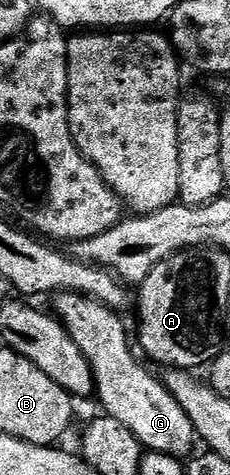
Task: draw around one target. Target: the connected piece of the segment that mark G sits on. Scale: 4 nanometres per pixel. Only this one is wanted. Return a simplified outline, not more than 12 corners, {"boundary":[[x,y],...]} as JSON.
{"boundary":[[78,292],[57,312],[89,359],[104,415],[182,458],[187,410],[137,361],[122,317]]}

